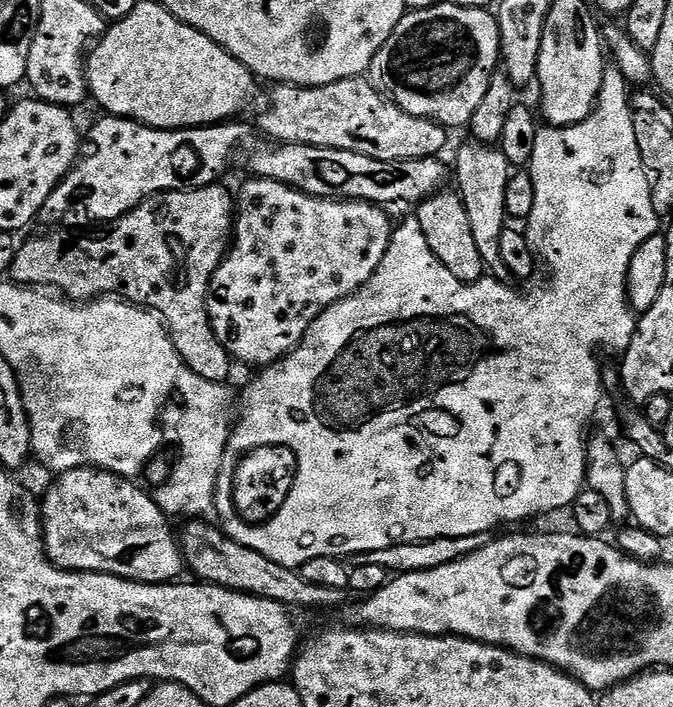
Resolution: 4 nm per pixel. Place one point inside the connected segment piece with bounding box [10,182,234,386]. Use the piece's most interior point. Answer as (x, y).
(162, 255)

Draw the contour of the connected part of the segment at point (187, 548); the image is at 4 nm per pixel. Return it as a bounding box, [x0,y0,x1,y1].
[182,518,349,608]

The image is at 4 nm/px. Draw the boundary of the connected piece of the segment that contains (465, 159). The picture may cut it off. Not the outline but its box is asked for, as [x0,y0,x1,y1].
[454,142,510,282]

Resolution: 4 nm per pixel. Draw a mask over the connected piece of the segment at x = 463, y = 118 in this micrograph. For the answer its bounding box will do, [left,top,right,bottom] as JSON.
[370,2,501,130]

